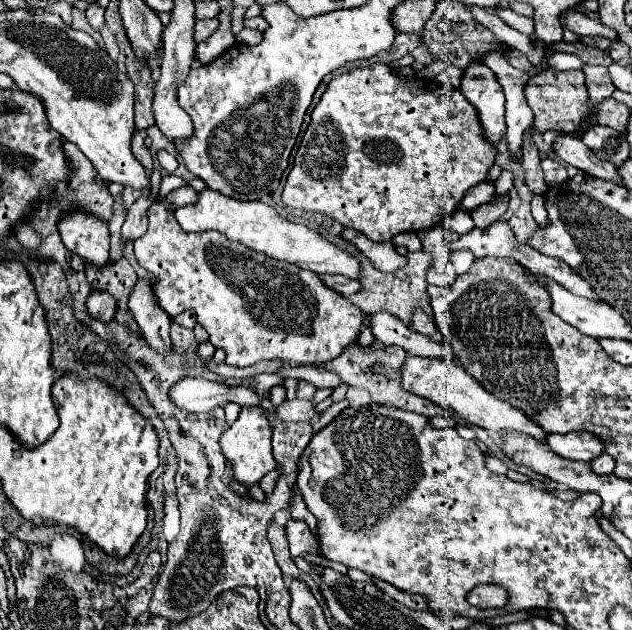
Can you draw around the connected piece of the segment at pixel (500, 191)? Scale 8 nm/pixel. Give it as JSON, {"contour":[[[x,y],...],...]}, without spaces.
{"contour":[[[503,171],[501,177],[495,181],[495,197],[493,197],[493,201],[495,201],[497,197],[507,195],[511,189],[513,189],[513,175],[511,175],[509,171]]]}

